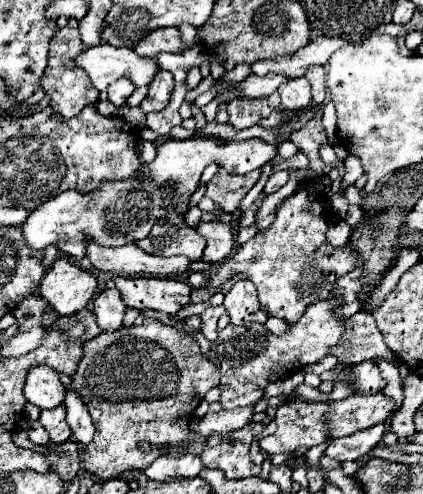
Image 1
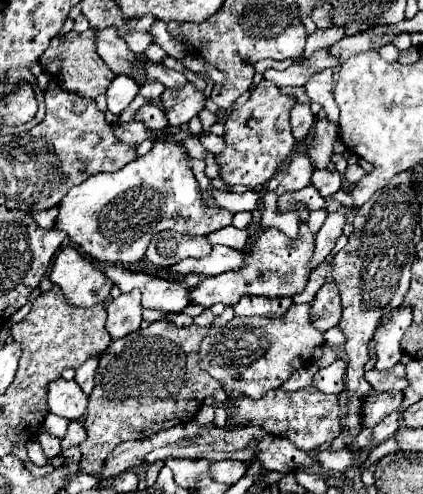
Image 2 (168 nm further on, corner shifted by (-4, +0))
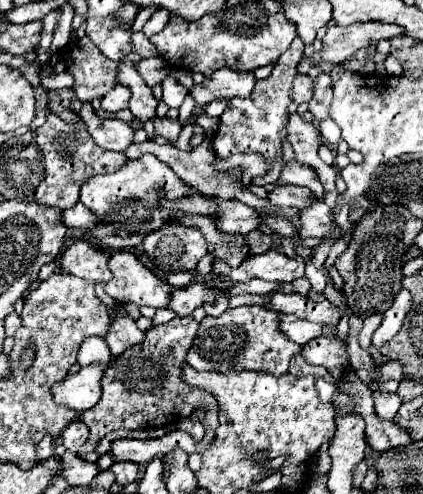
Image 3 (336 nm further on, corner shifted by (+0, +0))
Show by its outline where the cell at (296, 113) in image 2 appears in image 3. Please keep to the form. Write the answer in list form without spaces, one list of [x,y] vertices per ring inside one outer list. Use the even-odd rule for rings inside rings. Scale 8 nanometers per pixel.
[[[296,112],[290,114],[290,120],[288,120],[288,140],[292,144],[292,150],[296,154],[296,160],[306,164],[306,166],[312,166],[316,172],[318,172],[318,178],[324,186],[324,202],[334,208],[336,206],[336,198],[338,198],[338,192],[336,192],[336,184],[334,184],[334,178],[336,178],[336,170],[332,166],[326,166],[320,158],[318,158],[318,146],[322,144],[320,140],[320,132],[314,124],[308,124],[304,122]]]

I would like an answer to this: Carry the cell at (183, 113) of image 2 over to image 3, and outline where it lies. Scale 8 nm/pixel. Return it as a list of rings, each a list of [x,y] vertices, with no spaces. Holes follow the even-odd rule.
[[[222,68],[212,74],[212,78],[206,78],[202,84],[196,84],[190,94],[196,100],[196,108],[202,110],[204,104],[212,100],[230,100],[230,98],[246,98],[254,90],[256,78],[254,72],[240,72],[234,68]]]

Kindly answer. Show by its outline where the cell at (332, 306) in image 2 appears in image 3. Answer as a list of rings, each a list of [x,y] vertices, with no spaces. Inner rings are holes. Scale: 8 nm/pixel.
[[[280,314],[280,332],[282,332],[288,340],[292,340],[292,342],[304,346],[308,340],[318,338],[318,336],[322,334],[322,326],[310,324],[308,320],[296,318],[294,314]]]

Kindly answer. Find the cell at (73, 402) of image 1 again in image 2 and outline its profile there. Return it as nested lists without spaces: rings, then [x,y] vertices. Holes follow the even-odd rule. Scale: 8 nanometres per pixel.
[[[98,356],[90,358],[86,364],[82,364],[78,370],[76,370],[76,382],[78,386],[82,388],[82,392],[88,396],[94,388],[94,374],[96,374],[96,366],[98,366]]]

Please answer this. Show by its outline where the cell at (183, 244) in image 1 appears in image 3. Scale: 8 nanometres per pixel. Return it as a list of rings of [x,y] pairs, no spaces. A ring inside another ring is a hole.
[[[164,226],[160,230],[154,230],[142,240],[142,246],[144,252],[150,256],[150,260],[166,274],[180,272],[180,270],[184,272],[196,270],[196,264],[206,254],[206,240],[202,232],[198,228],[186,228],[186,226]]]

